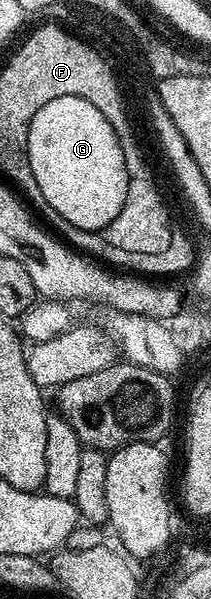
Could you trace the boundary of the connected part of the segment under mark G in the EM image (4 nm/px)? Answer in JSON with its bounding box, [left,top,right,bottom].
[29,96,129,232]

